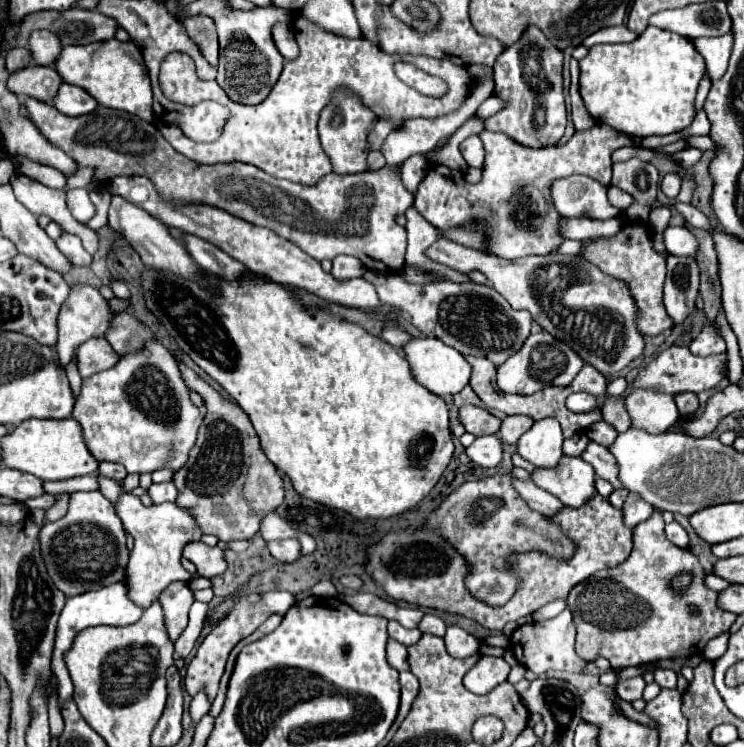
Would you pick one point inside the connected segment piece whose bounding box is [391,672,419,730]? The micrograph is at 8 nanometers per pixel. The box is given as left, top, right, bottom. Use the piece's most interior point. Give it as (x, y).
(409, 686)

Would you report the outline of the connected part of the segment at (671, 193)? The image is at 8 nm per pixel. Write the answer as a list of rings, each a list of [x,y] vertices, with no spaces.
[[[669,172],[663,176],[661,180],[661,190],[665,192],[665,196],[669,198],[675,198],[679,194],[679,186],[681,186],[681,178],[677,172]]]

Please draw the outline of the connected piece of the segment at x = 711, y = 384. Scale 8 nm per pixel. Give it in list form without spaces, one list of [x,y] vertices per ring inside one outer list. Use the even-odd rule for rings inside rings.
[[[671,346],[653,358],[637,376],[637,380],[627,388],[629,394],[633,388],[655,388],[669,394],[679,392],[703,392],[715,388],[725,378],[727,368],[727,354],[713,354],[713,356],[695,356],[687,346]]]

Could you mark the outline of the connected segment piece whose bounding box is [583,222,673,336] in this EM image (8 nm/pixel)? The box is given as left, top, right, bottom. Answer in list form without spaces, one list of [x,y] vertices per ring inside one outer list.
[[[627,222],[621,232],[613,238],[597,238],[597,240],[585,240],[585,252],[583,256],[599,266],[605,274],[615,276],[619,280],[625,280],[631,288],[633,298],[637,300],[639,308],[639,330],[647,336],[655,336],[659,332],[665,332],[673,326],[665,306],[663,306],[663,282],[665,282],[665,256],[657,254],[653,250],[653,240],[649,236],[651,232],[643,224],[631,224]]]

